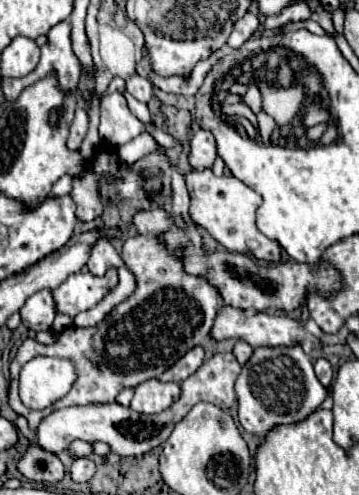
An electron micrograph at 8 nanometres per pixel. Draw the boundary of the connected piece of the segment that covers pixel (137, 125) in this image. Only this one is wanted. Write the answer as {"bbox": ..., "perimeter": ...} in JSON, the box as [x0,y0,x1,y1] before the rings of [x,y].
{"bbox":[99,91,177,149],"perimeter":[[[115,91],[103,97],[101,101],[101,125],[99,125],[99,135],[101,139],[111,145],[119,147],[131,139],[135,139],[141,131],[149,131],[157,143],[165,149],[173,149],[177,145],[177,139],[165,131],[155,129],[153,125],[141,123],[127,107],[127,101],[123,93]]]}

